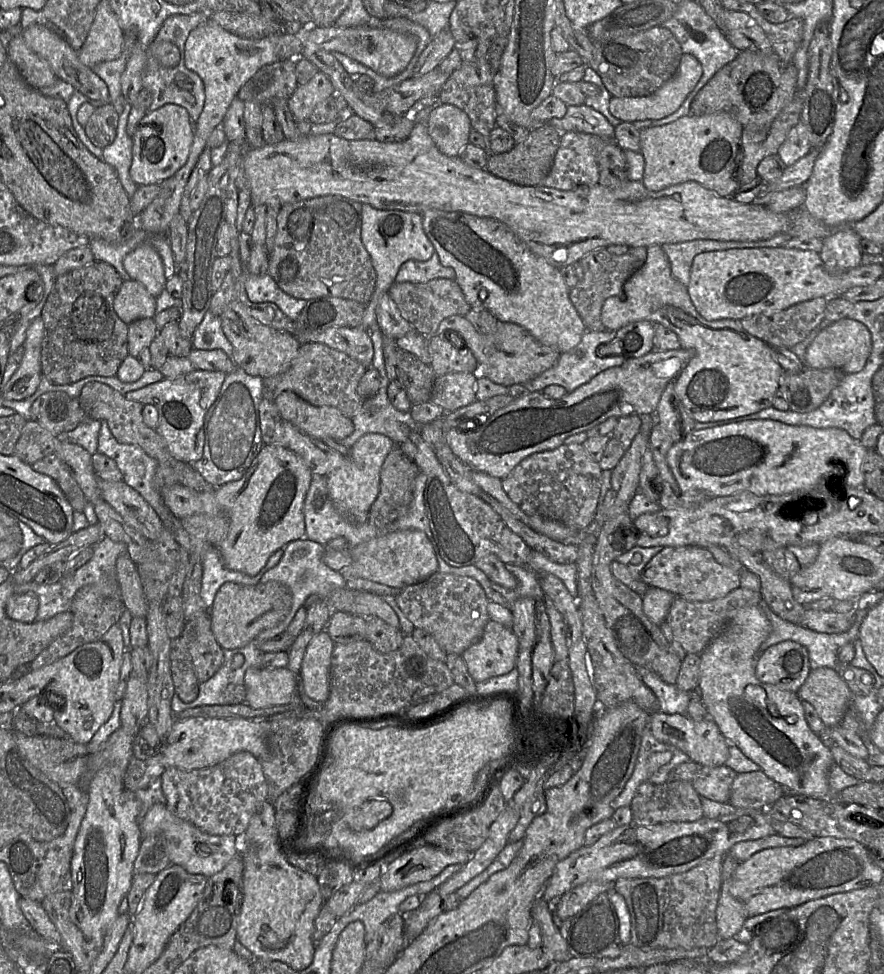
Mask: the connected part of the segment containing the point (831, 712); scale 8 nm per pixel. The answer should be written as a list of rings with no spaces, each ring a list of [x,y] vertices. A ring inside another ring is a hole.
[[[827,667],[811,670],[797,695],[814,707],[826,727],[841,723],[853,696],[838,673]]]

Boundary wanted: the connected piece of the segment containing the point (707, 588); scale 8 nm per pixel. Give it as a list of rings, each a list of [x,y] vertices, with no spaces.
[[[698,546],[664,547],[642,571],[649,587],[667,590],[687,601],[705,602],[725,597],[740,587],[740,573],[719,564],[706,548]]]

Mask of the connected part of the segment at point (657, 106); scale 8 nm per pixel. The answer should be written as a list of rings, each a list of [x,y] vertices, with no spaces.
[[[683,53],[676,75],[650,95],[642,97],[611,97],[609,111],[621,122],[634,122],[641,120],[658,120],[675,112],[702,75],[702,66],[696,57]]]

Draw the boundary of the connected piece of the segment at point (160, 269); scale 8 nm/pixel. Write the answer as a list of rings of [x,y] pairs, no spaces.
[[[145,242],[126,255],[123,266],[132,280],[141,282],[158,297],[166,289],[167,278],[163,260],[150,242]]]

